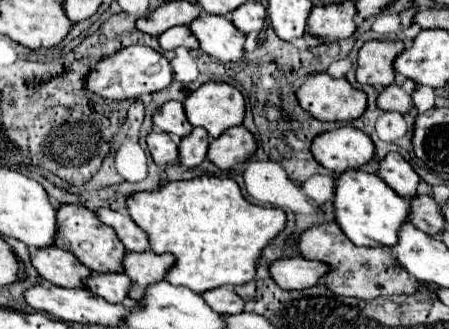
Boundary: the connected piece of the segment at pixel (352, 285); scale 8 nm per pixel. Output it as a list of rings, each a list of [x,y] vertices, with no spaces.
[[[336,223],[312,225],[296,239],[296,249],[304,259],[316,259],[328,263],[332,271],[324,275],[324,285],[336,295],[356,297],[356,299],[376,299],[390,295],[414,295],[420,289],[426,289],[422,283],[412,279],[404,269],[398,267],[396,257],[388,247],[356,247],[350,239],[344,237]]]

